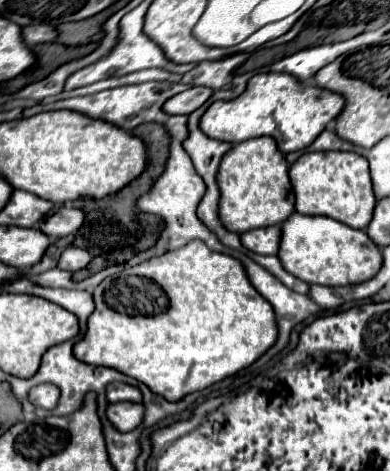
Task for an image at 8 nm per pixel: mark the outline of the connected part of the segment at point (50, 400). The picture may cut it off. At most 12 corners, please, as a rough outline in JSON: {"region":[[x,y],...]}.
{"region":[[51,384],[31,388],[33,406],[53,410],[59,390]]}

